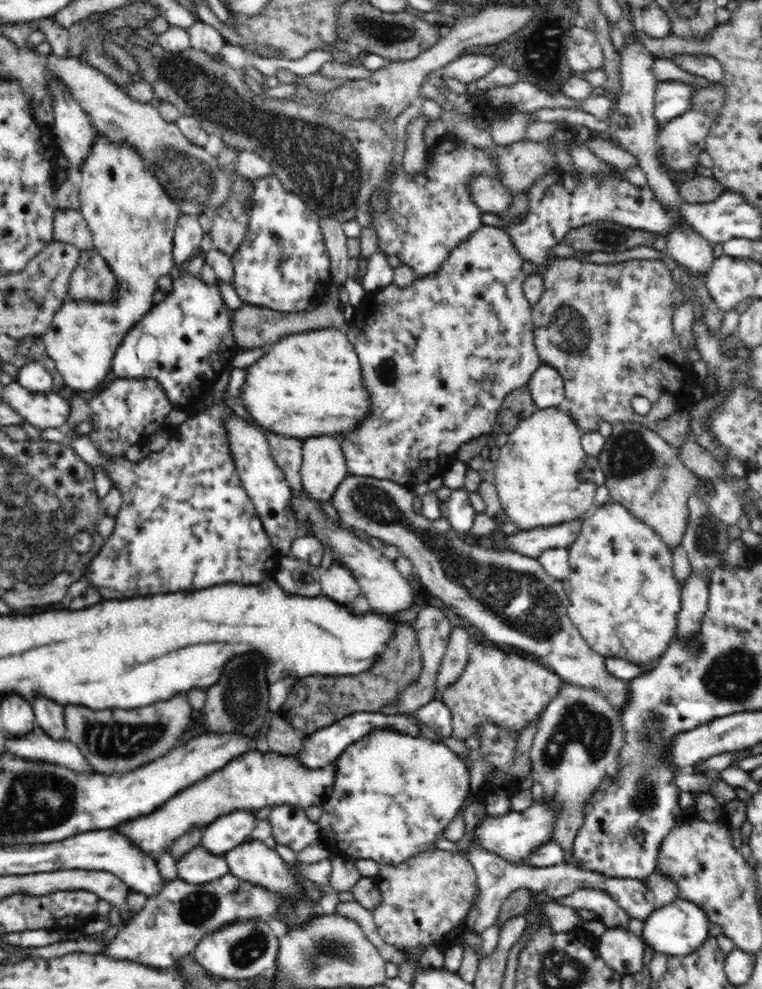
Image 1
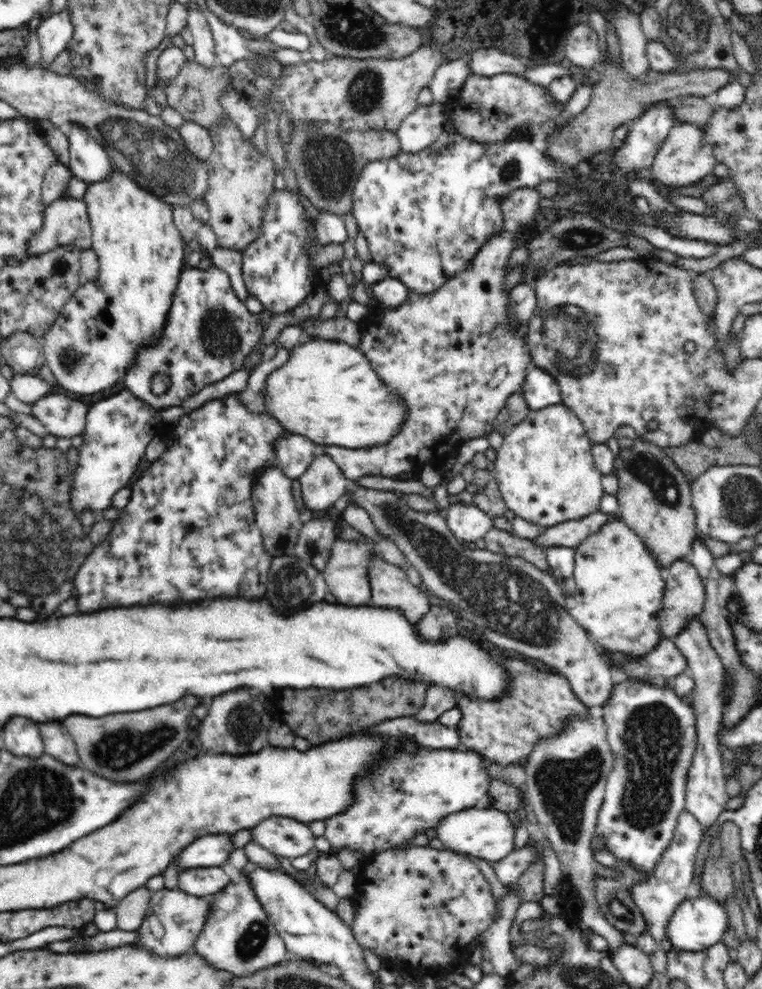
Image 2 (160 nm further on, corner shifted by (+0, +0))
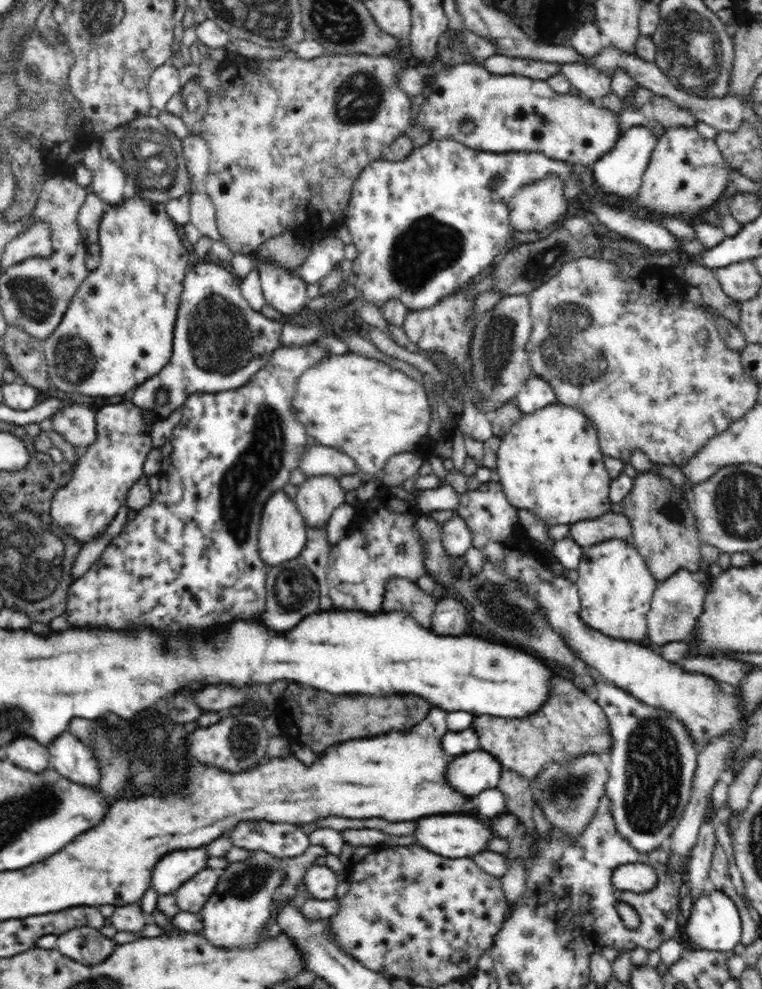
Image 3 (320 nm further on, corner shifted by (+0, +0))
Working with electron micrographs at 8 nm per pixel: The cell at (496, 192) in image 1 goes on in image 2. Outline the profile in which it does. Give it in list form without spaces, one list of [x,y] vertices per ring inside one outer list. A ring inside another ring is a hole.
[[[516,189],[500,202],[502,216],[511,228],[519,225],[528,227],[540,213],[540,193],[536,189]]]

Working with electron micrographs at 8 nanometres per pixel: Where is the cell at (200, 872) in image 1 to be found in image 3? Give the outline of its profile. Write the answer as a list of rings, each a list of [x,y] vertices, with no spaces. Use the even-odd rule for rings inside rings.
[[[206,868],[189,878],[187,882],[184,882],[174,894],[180,910],[200,913],[204,904],[214,894],[220,875],[220,870]]]

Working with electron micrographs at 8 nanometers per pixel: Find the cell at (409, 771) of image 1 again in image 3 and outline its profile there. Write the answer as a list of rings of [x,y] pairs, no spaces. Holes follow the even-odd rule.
[[[481,748],[451,758],[446,767],[448,785],[470,798],[484,790],[497,788],[503,772],[500,761]]]

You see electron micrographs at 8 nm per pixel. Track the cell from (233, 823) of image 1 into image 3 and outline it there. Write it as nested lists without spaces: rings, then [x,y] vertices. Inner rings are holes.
[[[205,847],[166,853],[154,866],[151,888],[158,895],[175,894],[189,878],[198,874],[200,870],[208,868],[209,858],[210,855]]]

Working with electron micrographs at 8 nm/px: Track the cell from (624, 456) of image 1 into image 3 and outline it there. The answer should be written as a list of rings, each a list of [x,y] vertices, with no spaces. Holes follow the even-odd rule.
[[[651,471],[638,473],[632,491],[620,503],[622,512],[632,525],[630,542],[639,550],[658,582],[670,578],[680,568],[692,573],[700,568],[700,547],[703,541],[695,525],[696,517],[683,493],[668,479],[662,479]]]

